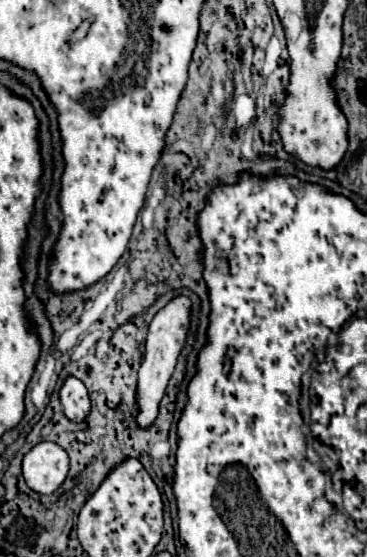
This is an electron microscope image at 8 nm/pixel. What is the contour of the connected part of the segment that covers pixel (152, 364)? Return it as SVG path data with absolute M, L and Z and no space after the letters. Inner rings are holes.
M178 295L166 307L162 307L150 323L150 331L148 331L148 339L146 339L146 355L144 355L144 363L138 371L138 409L140 409L140 413L138 413L136 421L140 427L152 425L158 415L158 403L160 403L164 389L172 377L172 371L178 363L178 355L182 353L182 349L186 345L186 337L190 331L190 311L192 311L190 297Z

